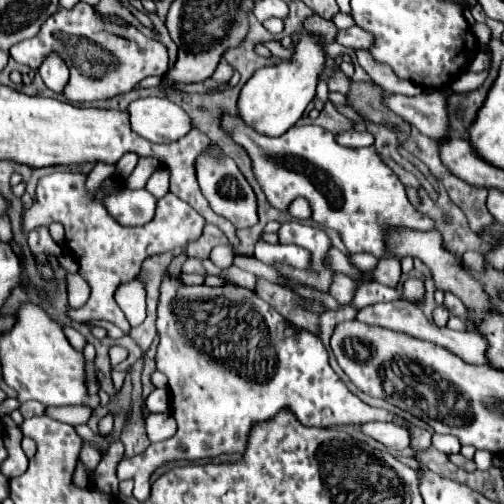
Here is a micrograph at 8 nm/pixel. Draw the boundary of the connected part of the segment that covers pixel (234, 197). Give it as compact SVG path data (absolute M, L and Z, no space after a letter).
M210 144L208 150L200 154L194 168L196 168L196 176L198 176L198 184L202 188L202 194L216 214L228 218L236 228L250 228L258 222L256 196L252 192L250 184L246 182L246 178L242 176L242 172L234 164L234 160L230 156L226 156L216 144Z

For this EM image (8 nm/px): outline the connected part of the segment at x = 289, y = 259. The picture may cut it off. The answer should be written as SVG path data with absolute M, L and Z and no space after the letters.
M262 236L258 238L256 246L254 246L254 256L256 260L264 262L264 264L290 264L298 270L308 270L310 268L310 252L306 252L306 248L302 246L294 246L294 244L268 244L262 240Z

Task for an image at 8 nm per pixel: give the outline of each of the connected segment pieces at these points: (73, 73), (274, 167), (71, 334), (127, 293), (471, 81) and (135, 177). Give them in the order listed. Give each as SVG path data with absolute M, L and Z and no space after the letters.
M78 2L72 10L60 8L42 24L42 30L34 38L18 42L18 46L10 50L10 56L28 68L38 68L42 58L52 50L60 52L70 68L70 82L62 92L68 102L114 98L130 92L146 76L162 76L168 66L168 52L162 42L146 38L134 26L102 22L100 14L96 14L94 8L84 2Z
M222 114L220 116L220 128L236 142L240 144L246 154L252 160L252 172L262 188L262 192L266 194L266 200L278 208L280 212L288 212L290 202L296 198L306 198L312 206L312 220L332 228L340 234L344 246L348 252L368 252L377 259L387 256L385 248L385 234L392 230L432 230L434 222L420 214L406 198L406 190L402 186L402 182L398 180L398 176L382 162L380 154L376 152L374 146L368 148L344 148L340 146L332 132L320 128L320 126L292 126L286 134L282 136L264 136L254 132L252 126L246 126L242 122L242 118L230 116L230 114Z
M64 326L64 334L66 334L66 338L72 342L72 346L78 348L78 352L84 350L84 346L86 346L86 338L84 338L78 330L74 330L74 328L70 328L70 326Z
M138 280L118 286L114 298L116 298L118 306L122 308L122 312L126 314L126 320L130 322L130 326L138 326L144 322L144 318L146 318L146 292Z
M490 67L482 73L474 73L470 70L461 72L452 80L451 89L454 93L464 93L479 88L486 80Z
M140 158L138 160L138 166L134 168L134 172L128 176L128 180L126 180L126 188L130 188L130 190L136 190L136 188L144 188L146 186L146 182L148 182L148 178L152 176L152 172L156 170L160 166L160 162L158 162L158 158Z

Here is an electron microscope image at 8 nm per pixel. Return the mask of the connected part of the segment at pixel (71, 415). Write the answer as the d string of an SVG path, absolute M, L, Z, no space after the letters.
M50 406L48 408L48 416L54 418L54 420L62 420L70 426L76 426L76 424L86 424L91 417L93 410L86 406L60 406L60 408L54 408Z

